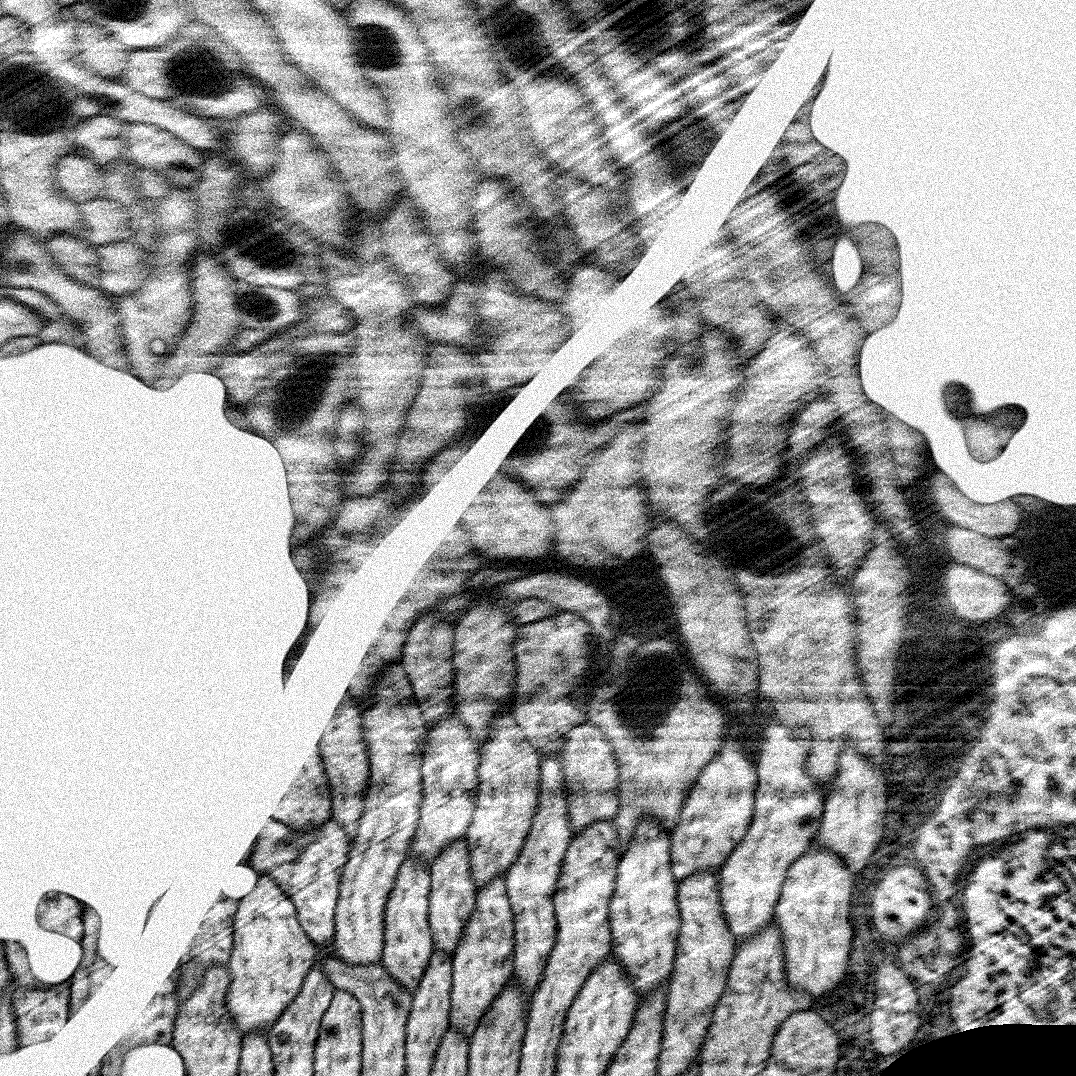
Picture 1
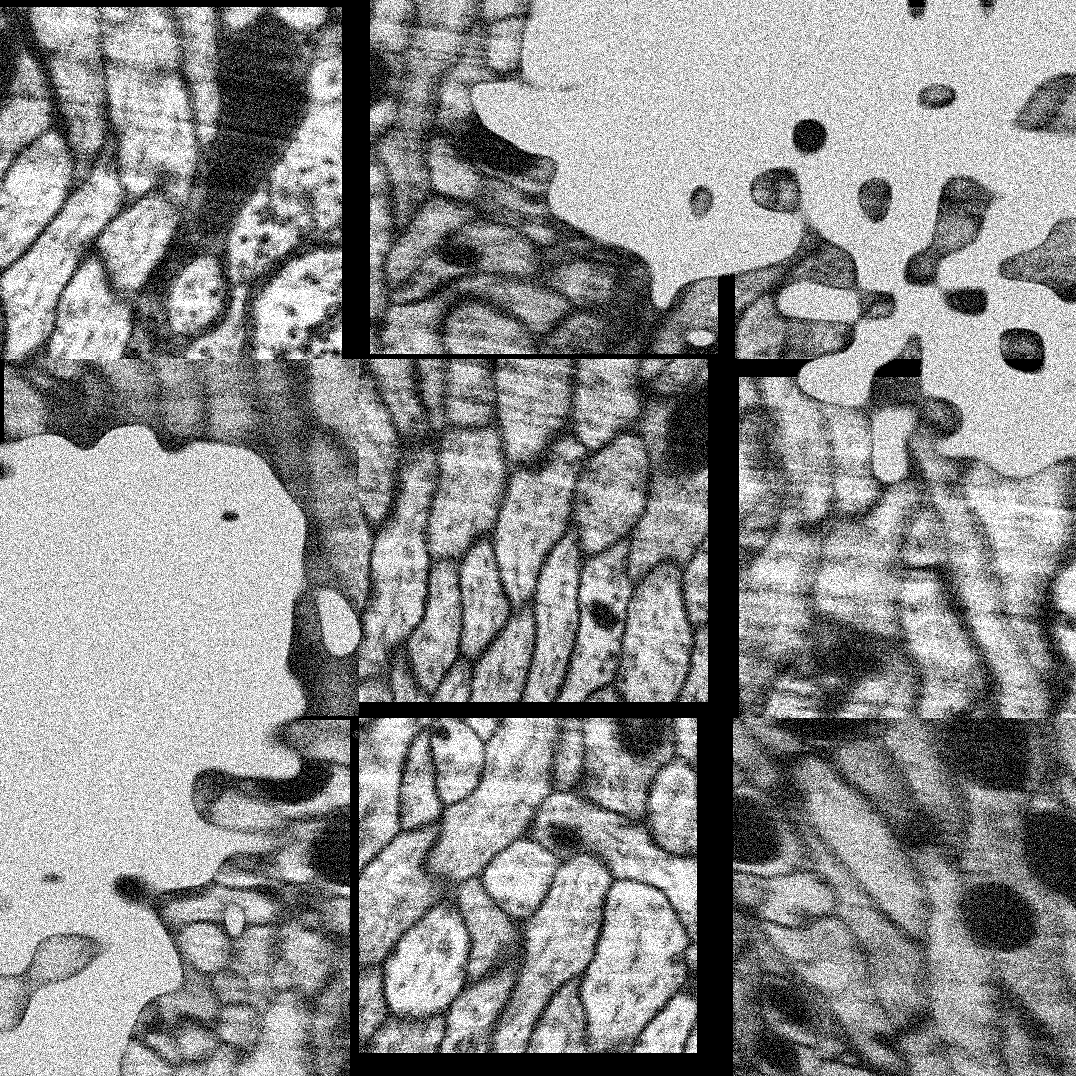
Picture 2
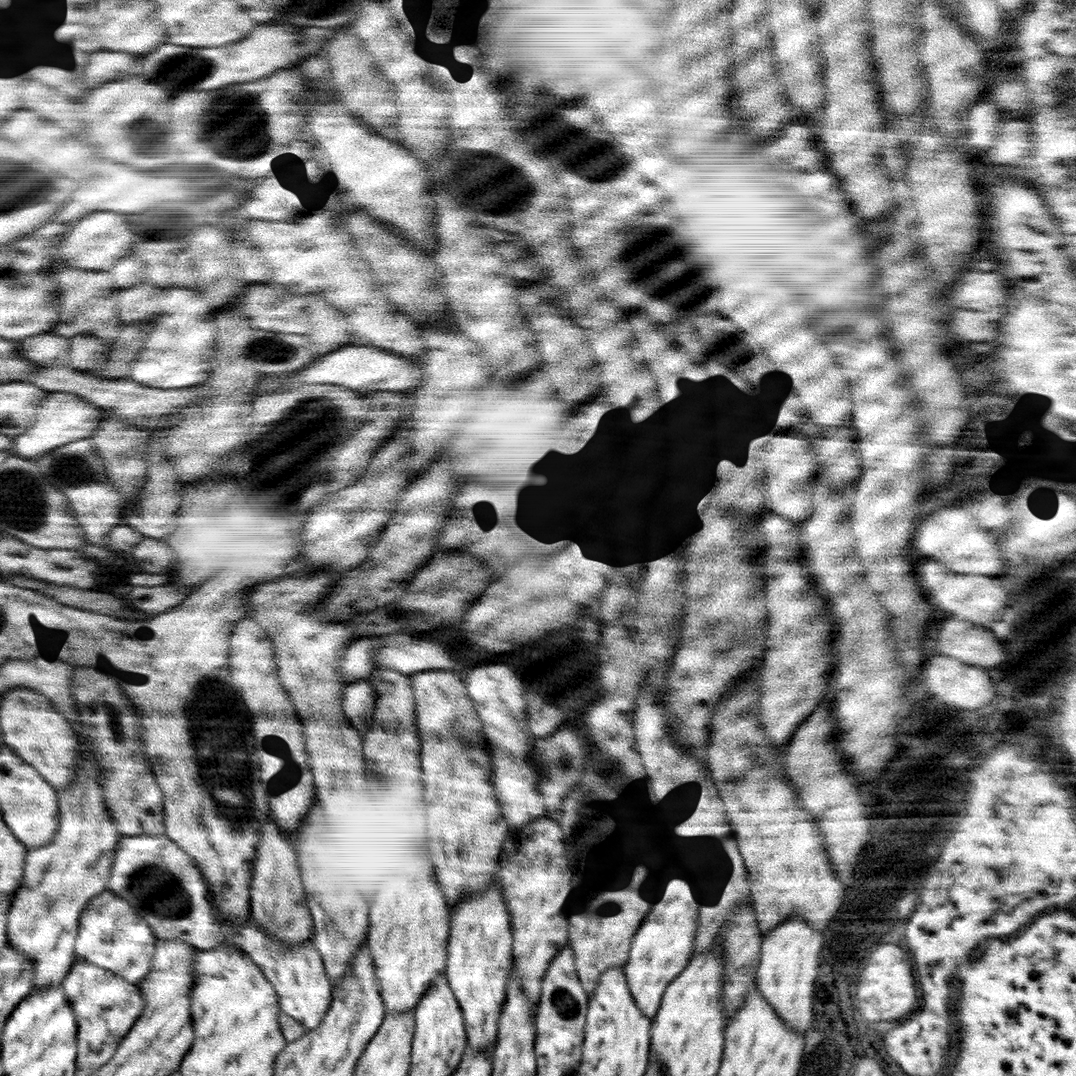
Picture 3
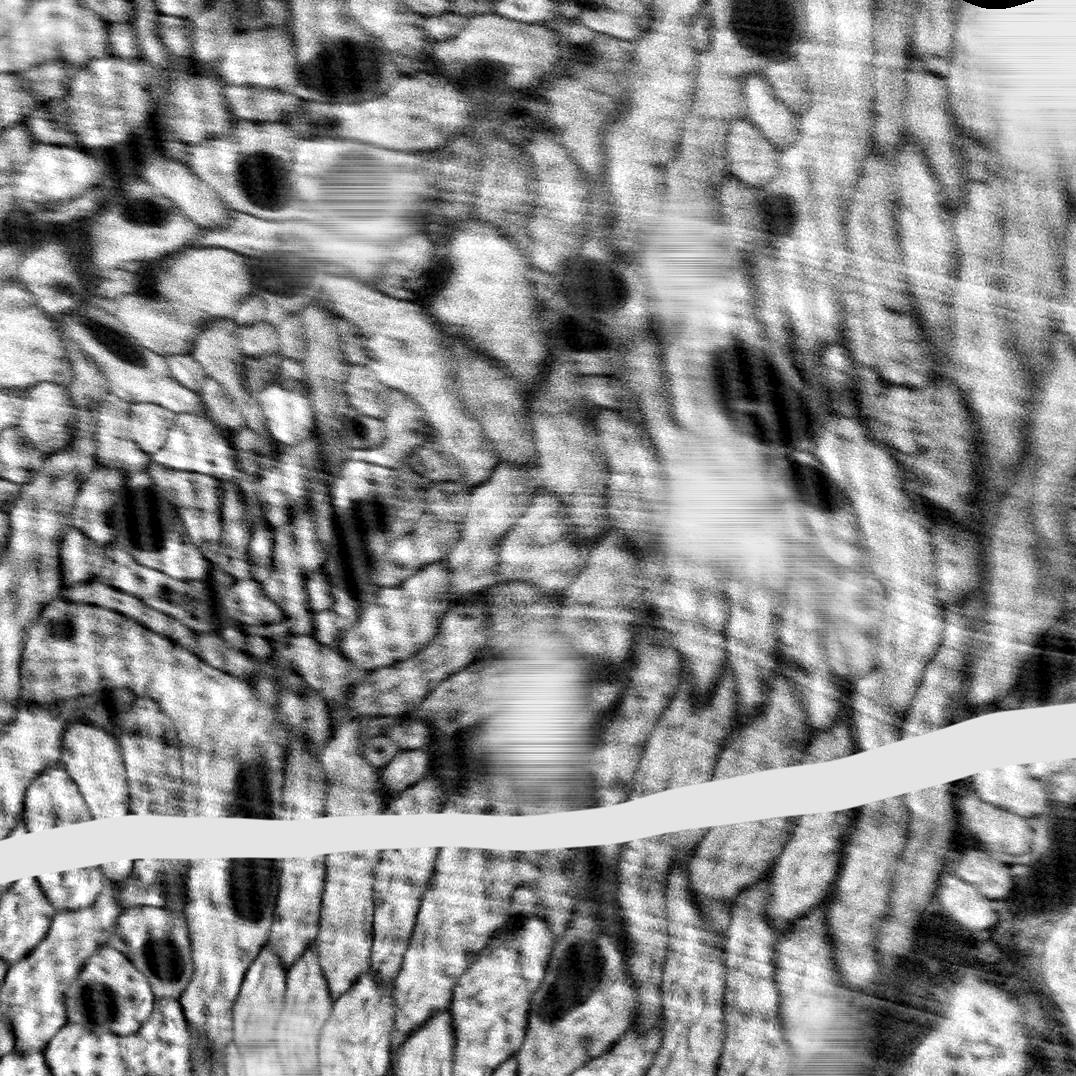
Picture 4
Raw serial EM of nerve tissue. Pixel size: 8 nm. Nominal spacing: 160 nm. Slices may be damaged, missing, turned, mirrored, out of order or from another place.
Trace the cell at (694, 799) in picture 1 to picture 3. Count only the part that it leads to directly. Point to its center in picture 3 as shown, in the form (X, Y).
(663, 948)

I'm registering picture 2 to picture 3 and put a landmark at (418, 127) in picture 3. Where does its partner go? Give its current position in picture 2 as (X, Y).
(941, 855)

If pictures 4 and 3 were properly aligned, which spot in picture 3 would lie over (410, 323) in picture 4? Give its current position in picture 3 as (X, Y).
(314, 238)

